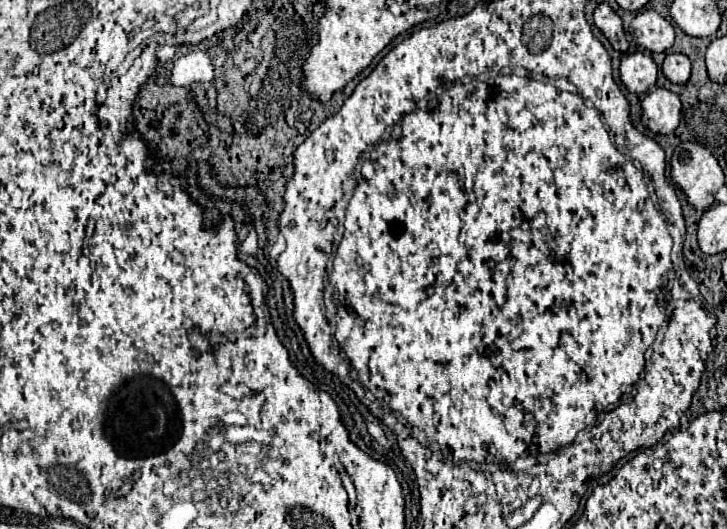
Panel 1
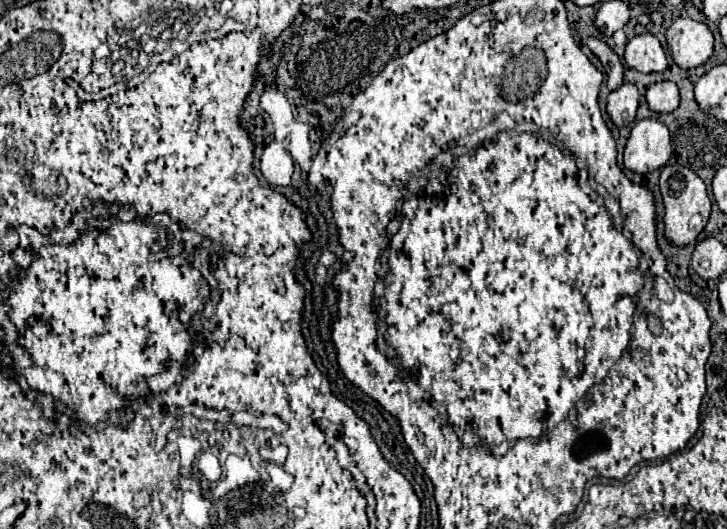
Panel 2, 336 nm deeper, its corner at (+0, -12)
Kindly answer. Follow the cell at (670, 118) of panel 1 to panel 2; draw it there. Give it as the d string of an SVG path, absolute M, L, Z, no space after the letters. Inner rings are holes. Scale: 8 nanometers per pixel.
M646 118L634 124L630 138L624 148L624 166L638 174L648 174L666 166L672 154L672 142L668 128L654 120Z

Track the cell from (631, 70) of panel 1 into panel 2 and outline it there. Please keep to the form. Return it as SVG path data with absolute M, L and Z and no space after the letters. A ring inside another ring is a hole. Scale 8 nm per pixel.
M622 84L618 90L608 94L606 100L606 112L610 120L616 124L616 128L624 128L634 122L636 108L638 108L638 90L632 84Z

